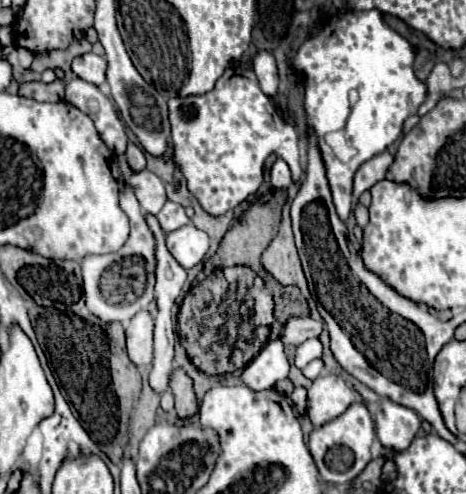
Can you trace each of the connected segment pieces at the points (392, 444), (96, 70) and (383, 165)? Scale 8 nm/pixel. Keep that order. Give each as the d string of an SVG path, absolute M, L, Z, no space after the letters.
M382 400L376 412L376 434L386 450L392 450L394 454L404 452L418 432L420 418L414 414L414 410L398 406L390 400Z
M94 52L76 56L72 60L72 72L78 78L98 86L98 84L102 84L106 80L106 60L102 56L96 56Z
M382 152L382 154L376 154L374 158L370 158L368 162L364 162L358 168L358 172L354 174L352 194L358 198L364 190L370 190L370 186L374 186L374 182L380 182L386 176L386 170L392 160L394 160L392 154Z

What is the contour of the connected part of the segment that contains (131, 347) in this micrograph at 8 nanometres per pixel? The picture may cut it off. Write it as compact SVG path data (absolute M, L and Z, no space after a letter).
M138 312L126 328L126 348L132 364L150 366L152 362L152 330L154 318L150 312Z

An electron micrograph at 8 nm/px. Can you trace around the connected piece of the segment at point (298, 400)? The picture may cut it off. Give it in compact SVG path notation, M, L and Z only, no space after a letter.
M294 388L294 392L292 392L290 398L292 398L296 410L298 410L300 414L304 414L304 412L306 412L306 388Z

